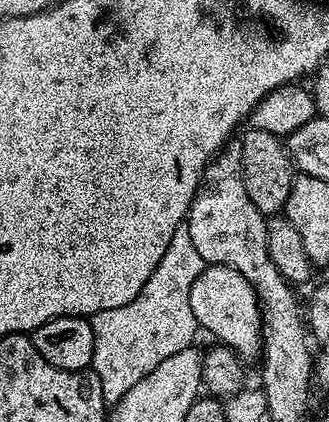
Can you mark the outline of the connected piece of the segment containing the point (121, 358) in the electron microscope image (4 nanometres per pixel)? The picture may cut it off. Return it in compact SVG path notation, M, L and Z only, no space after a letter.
M184 224L173 232L161 264L149 276L145 288L129 304L121 308L105 308L105 312L90 315L93 328L93 360L90 369L101 380L101 392L108 404L120 402L137 380L145 380L161 360L181 352L181 348L196 341L199 321L193 316L189 292L193 280L201 276L205 263L193 245L193 236Z

